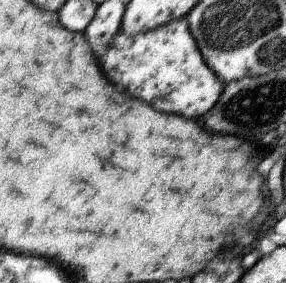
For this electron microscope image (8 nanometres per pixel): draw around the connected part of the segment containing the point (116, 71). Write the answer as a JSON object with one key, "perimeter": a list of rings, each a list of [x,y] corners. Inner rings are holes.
{"perimeter":[[[187,19],[173,20],[149,33],[135,34],[135,36],[125,36],[117,34],[111,44],[105,50],[105,56],[101,58],[101,66],[105,66],[105,76],[131,96],[151,102],[157,106],[161,112],[171,112],[171,114],[181,114],[185,118],[195,118],[203,116],[209,112],[215,102],[219,102],[221,94],[224,93],[226,83],[217,78],[212,67],[205,62],[201,54],[200,47],[197,46],[196,39],[191,34],[192,30]]]}

